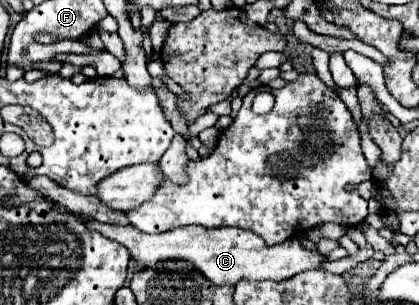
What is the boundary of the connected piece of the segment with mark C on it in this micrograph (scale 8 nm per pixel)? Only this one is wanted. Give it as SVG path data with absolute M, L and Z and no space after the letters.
M83 218L83 220L87 228L97 230L99 234L105 234L107 238L123 244L129 250L131 260L135 260L139 266L153 268L169 260L181 260L181 262L195 266L213 284L235 286L241 280L283 280L299 272L319 268L319 264L325 260L325 256L305 250L297 238L289 238L283 244L267 246L257 234L249 230L241 230L241 228L211 228L209 230L201 226L181 226L181 228L171 228L159 234L145 234L133 224L117 226L117 224L103 224L103 222L89 220L89 218Z

